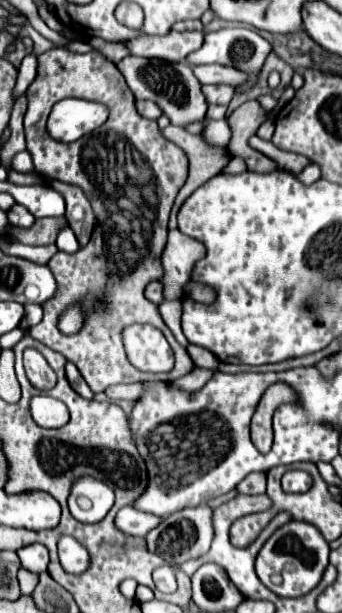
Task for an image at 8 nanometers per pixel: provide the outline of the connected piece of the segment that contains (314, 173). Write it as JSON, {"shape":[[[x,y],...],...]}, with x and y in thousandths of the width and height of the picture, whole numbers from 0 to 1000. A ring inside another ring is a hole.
{"shape":[[[906,264],[877,284],[871,284],[871,294],[883,294],[889,300],[912,300],[924,294],[936,294],[942,284],[936,284],[936,271],[924,271],[918,264]]]}

